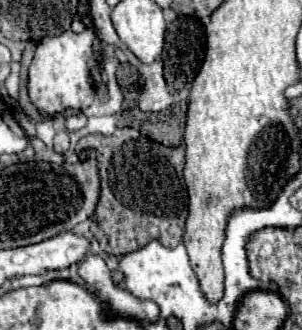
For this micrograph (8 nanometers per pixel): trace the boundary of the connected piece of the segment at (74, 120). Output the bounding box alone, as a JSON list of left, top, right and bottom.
[64,112,88,130]

